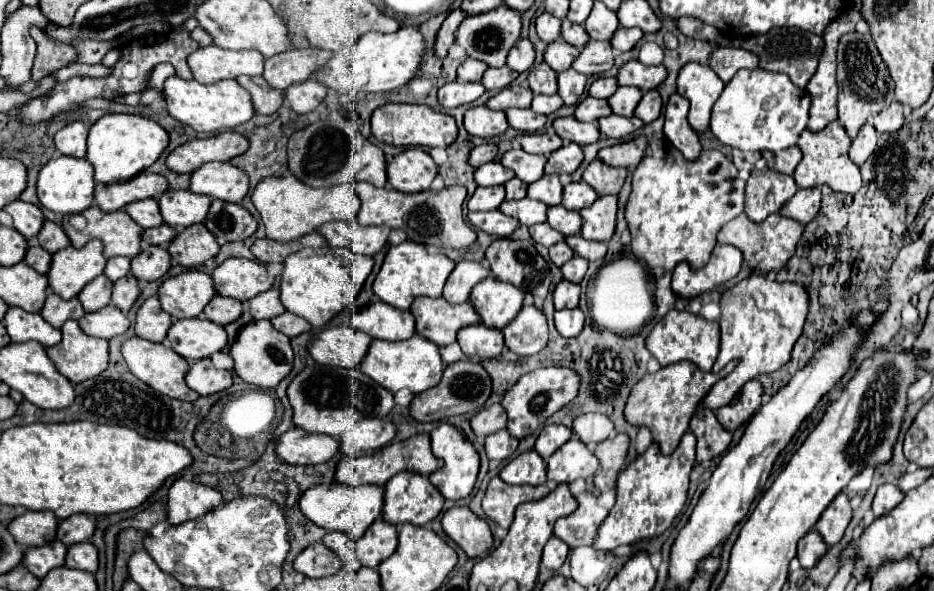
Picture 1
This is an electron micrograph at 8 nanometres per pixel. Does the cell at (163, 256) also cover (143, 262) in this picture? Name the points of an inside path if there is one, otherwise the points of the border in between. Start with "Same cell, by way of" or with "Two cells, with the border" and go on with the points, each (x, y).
Same cell, by way of (145, 264)

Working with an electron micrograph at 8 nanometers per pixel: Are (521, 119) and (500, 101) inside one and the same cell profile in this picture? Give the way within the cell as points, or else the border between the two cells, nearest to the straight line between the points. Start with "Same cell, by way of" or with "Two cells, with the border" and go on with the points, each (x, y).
Two cells, with the border (505, 111), (513, 108), (530, 108)

